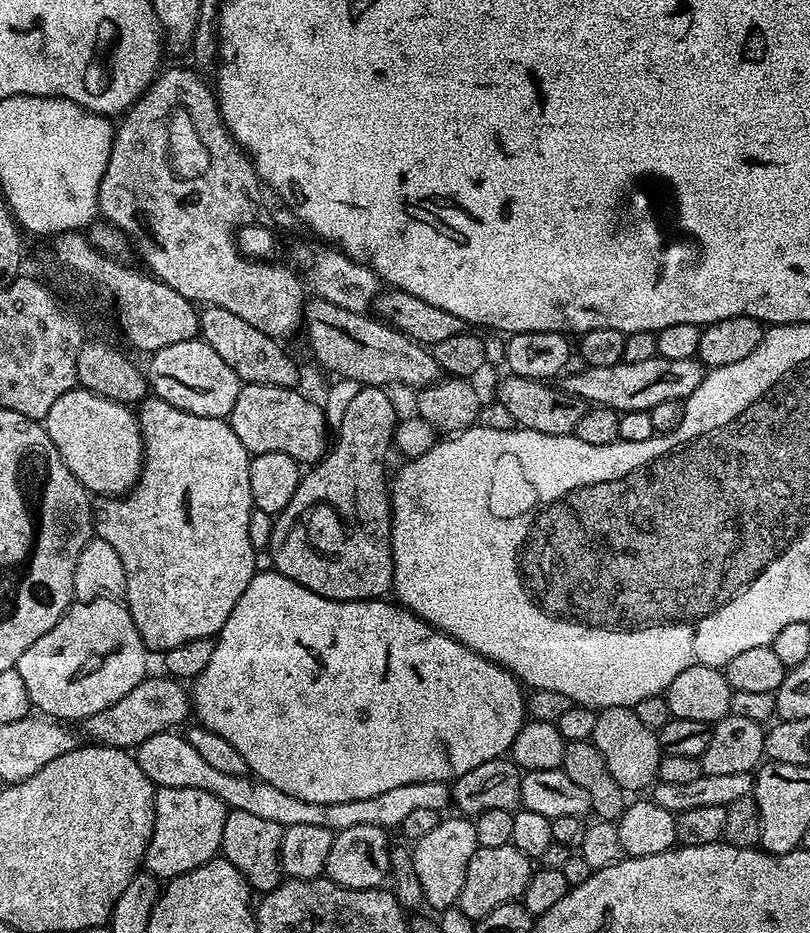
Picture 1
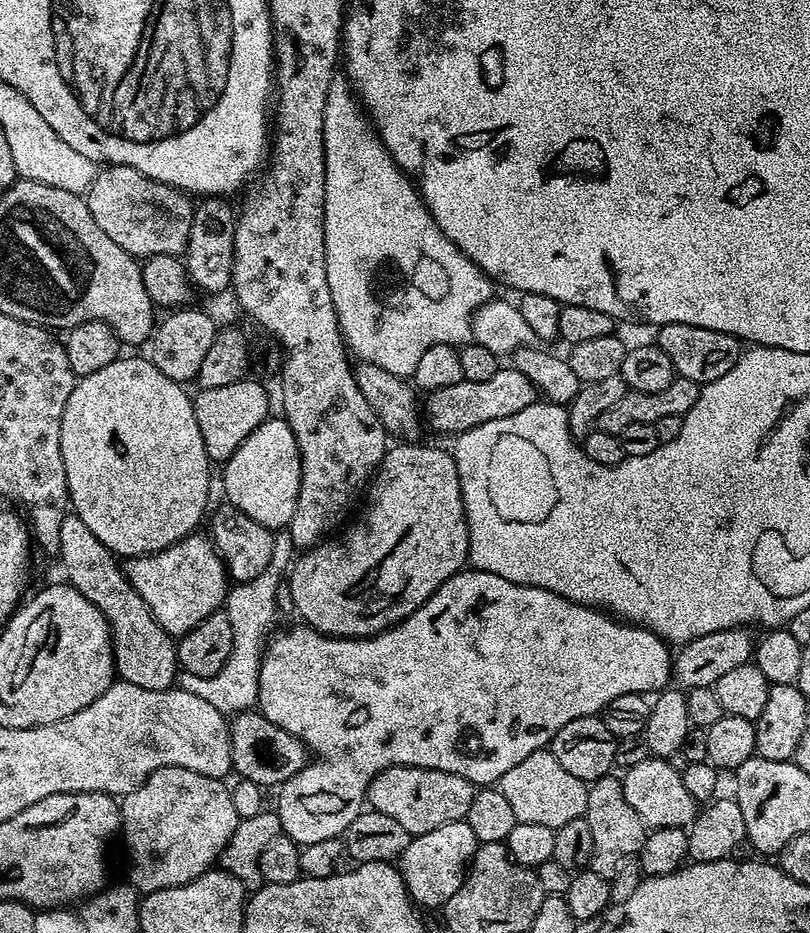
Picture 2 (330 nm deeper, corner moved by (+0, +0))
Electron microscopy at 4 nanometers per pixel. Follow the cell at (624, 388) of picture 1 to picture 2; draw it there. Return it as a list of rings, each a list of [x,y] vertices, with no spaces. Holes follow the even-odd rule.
[[[501,366],[498,374],[486,378],[486,382],[454,382],[454,386],[446,386],[442,390],[427,393],[422,404],[422,416],[436,432],[452,432],[459,434],[478,426],[482,422],[490,422],[494,418],[510,418],[510,414],[518,414],[518,410],[526,410],[526,406],[537,403],[536,387],[515,366]]]

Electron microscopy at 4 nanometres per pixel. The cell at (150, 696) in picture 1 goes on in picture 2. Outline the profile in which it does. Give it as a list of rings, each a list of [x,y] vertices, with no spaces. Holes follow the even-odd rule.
[[[258,710],[235,713],[230,720],[232,733],[232,767],[235,775],[245,776],[252,784],[284,784],[294,774],[298,774],[310,762],[308,747],[294,734],[282,730],[282,726],[274,726],[270,718],[266,718]]]

